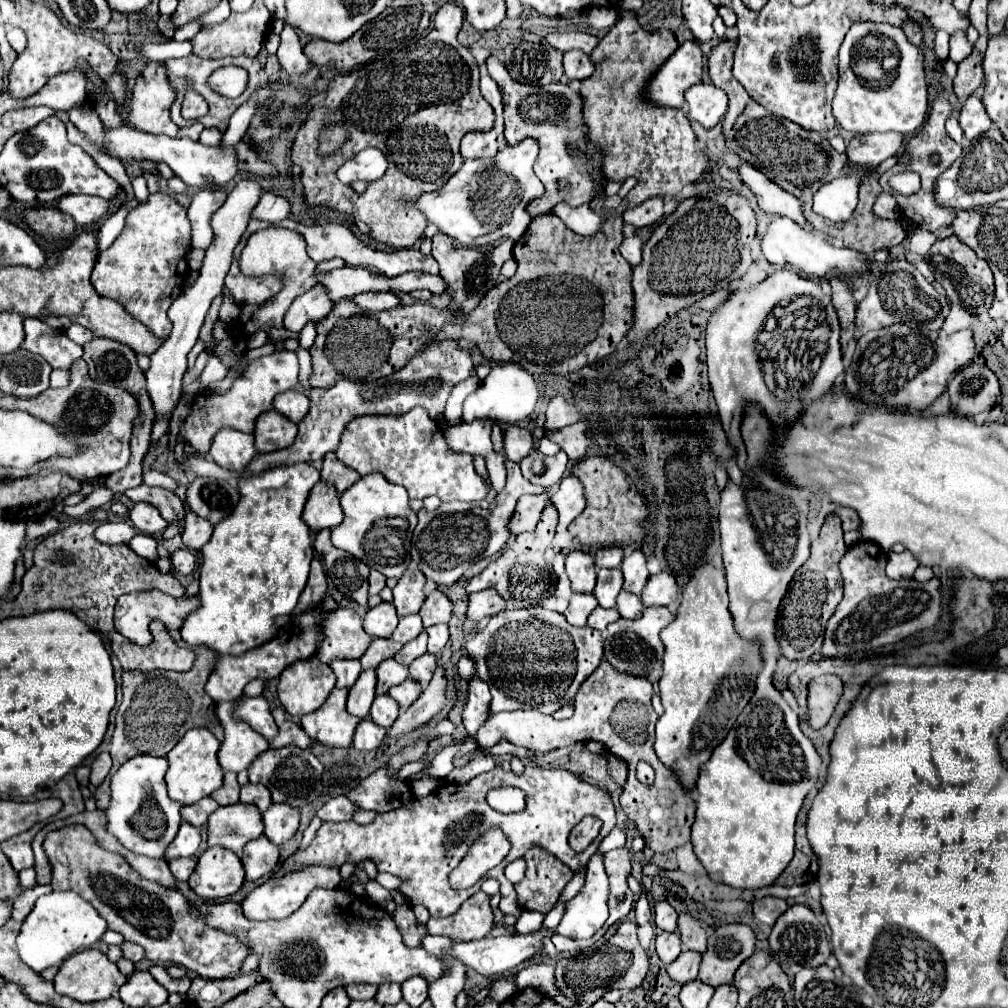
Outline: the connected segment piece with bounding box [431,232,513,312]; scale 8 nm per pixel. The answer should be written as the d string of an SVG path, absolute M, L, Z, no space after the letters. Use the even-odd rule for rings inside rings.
M437 232L433 236L431 254L439 262L441 276L447 282L447 292L453 296L453 304L457 308L467 312L467 310L473 310L479 304L479 300L489 292L489 286L495 284L489 278L499 278L499 270L501 270L503 262L507 262L511 258L511 248L513 248L513 240L505 240L491 252L479 252L479 250L457 248L453 244L453 240L447 234L443 234L443 232Z

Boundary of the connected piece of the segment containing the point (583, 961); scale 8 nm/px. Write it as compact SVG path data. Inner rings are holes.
M623 920L617 932L597 950L583 952L573 958L561 958L555 964L555 984L567 998L583 998L589 996L595 1002L603 992L611 988L637 988L641 986L645 974L649 970L649 960L645 950L637 940L637 924L631 920Z

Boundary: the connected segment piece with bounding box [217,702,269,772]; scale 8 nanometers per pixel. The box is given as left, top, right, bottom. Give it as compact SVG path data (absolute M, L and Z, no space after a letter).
M223 702L217 706L219 722L225 730L225 742L219 750L219 764L223 770L241 772L247 770L249 764L269 748L269 742L249 728L249 724L233 720L233 702Z

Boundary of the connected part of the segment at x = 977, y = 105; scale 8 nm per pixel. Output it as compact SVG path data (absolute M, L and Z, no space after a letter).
M977 96L967 98L967 102L963 104L961 114L959 114L959 124L961 124L967 140L977 138L991 128L991 118L987 116L987 112L983 108L981 98L977 98Z

